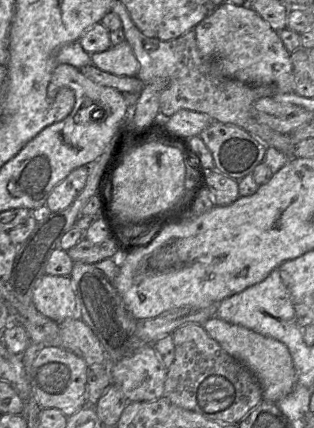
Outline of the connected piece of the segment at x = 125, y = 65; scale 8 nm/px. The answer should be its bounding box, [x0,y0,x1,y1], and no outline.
[91,40,139,76]

